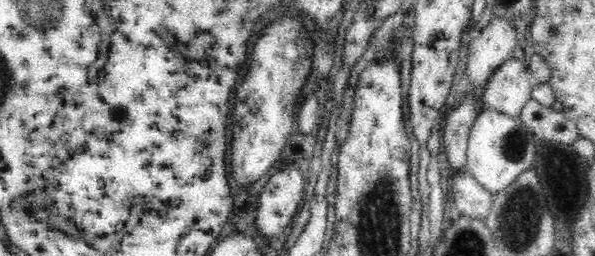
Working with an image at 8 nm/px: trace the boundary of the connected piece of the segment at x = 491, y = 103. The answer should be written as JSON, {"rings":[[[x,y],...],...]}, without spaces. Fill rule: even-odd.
{"rings":[[[510,55],[507,60],[495,72],[488,83],[484,86],[482,100],[490,111],[501,112],[507,117],[520,116],[524,105],[532,98],[532,87],[535,81],[531,77],[529,67],[521,62],[521,60]]]}

